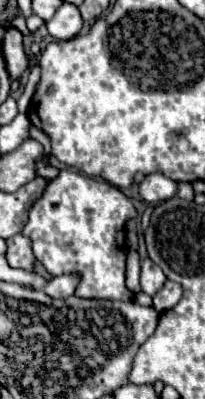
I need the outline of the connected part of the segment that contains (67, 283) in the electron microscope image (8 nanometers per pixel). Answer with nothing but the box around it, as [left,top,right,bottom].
[44,275,76,299]

